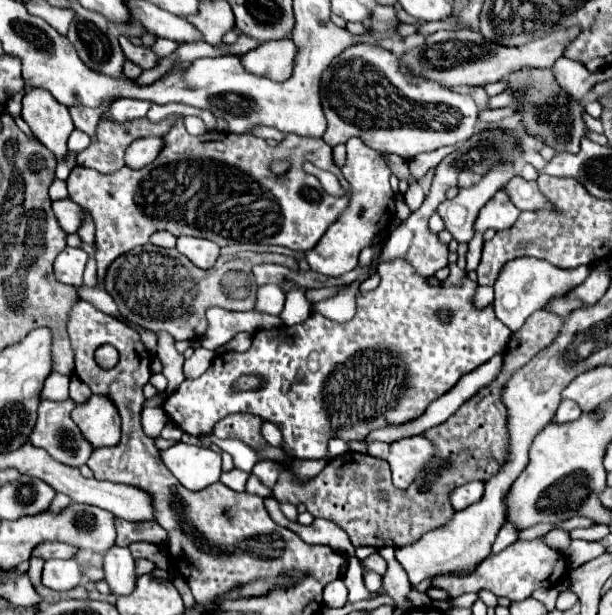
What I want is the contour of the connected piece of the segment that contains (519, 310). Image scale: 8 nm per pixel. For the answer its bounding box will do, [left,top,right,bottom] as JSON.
[494,258,590,332]

